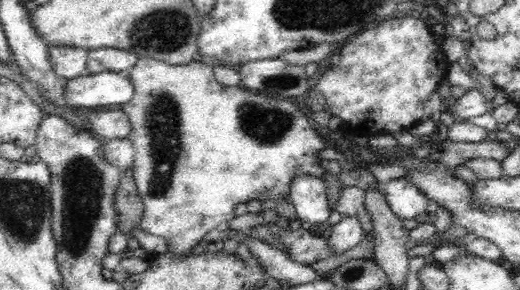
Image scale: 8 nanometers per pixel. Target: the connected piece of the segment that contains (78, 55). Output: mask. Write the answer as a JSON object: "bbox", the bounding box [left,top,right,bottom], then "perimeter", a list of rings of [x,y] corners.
{"bbox":[48,44,89,80],"perimeter":[[[63,44],[49,45],[48,53],[55,74],[68,80],[81,76],[89,59],[87,49]]]}

